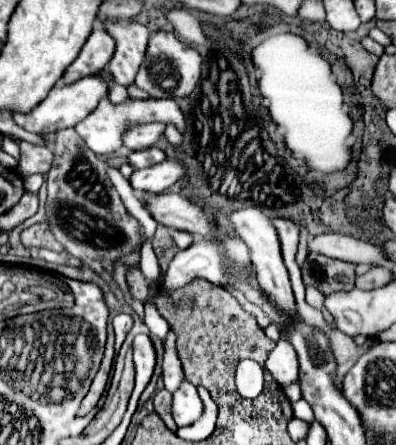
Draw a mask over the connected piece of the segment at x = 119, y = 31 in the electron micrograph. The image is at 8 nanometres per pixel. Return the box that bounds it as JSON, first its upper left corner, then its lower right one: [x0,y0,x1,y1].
[103,21,151,87]

